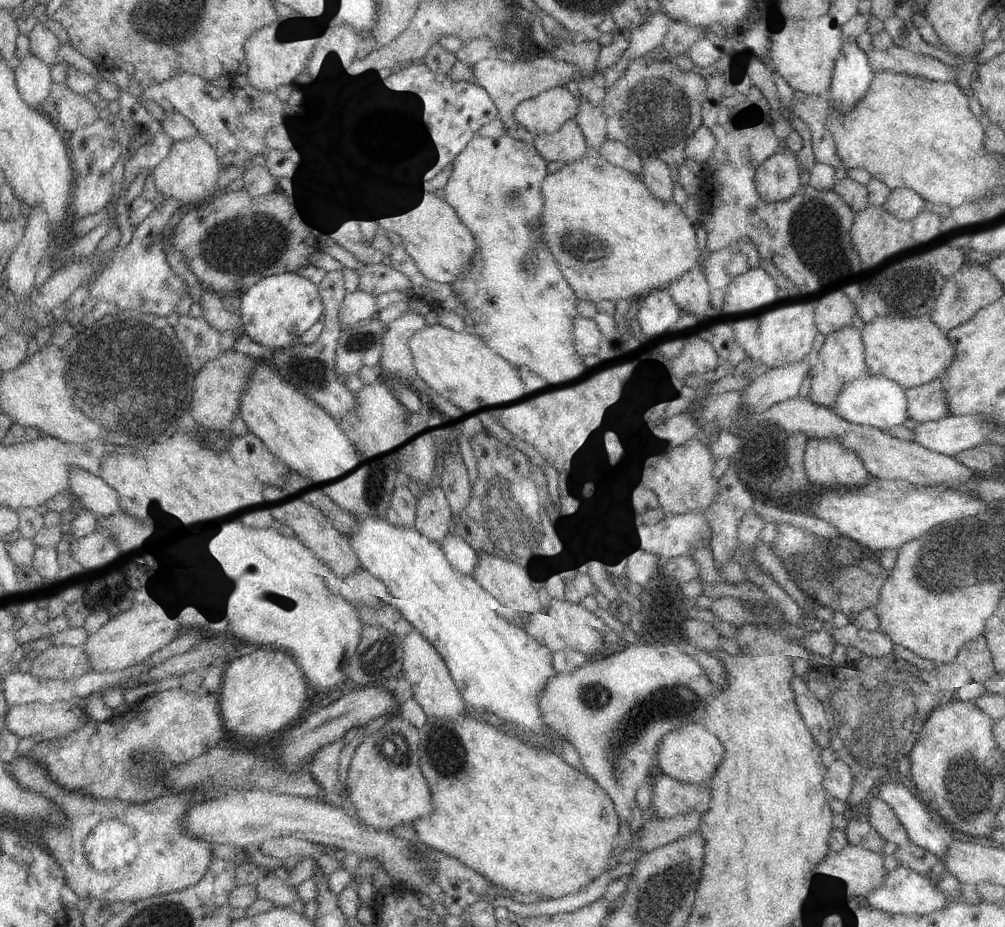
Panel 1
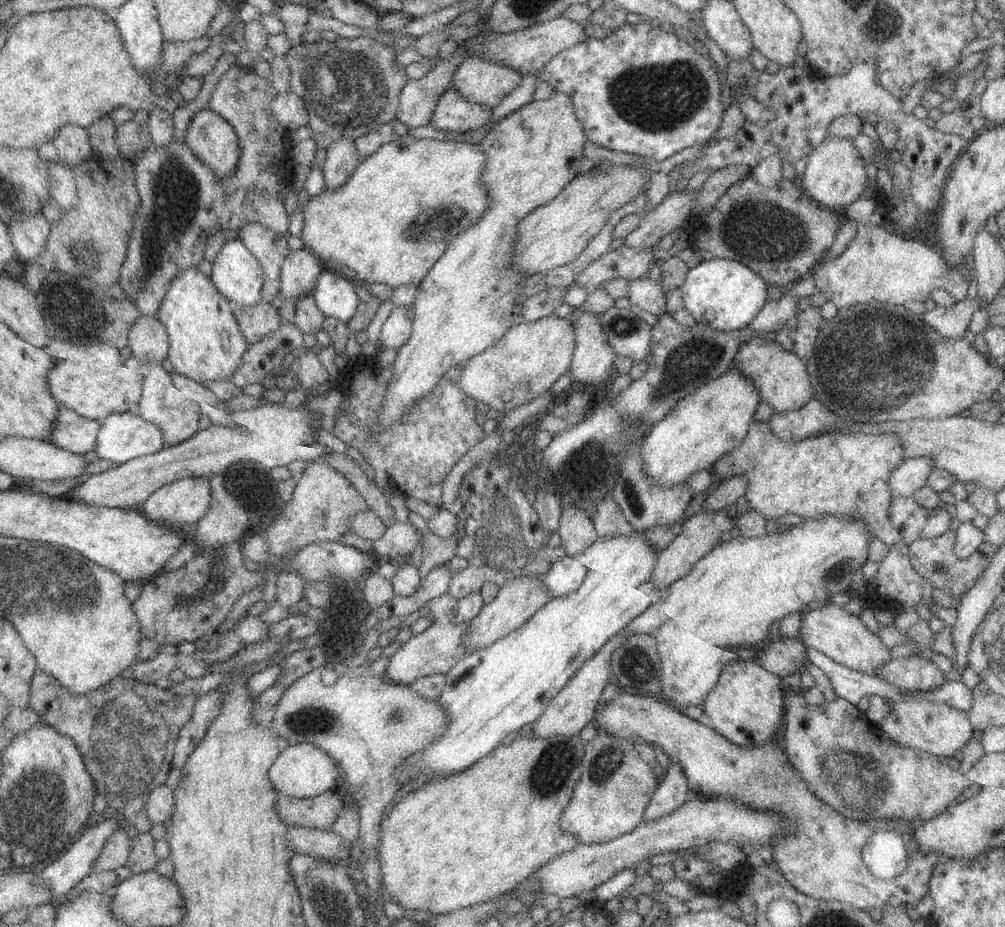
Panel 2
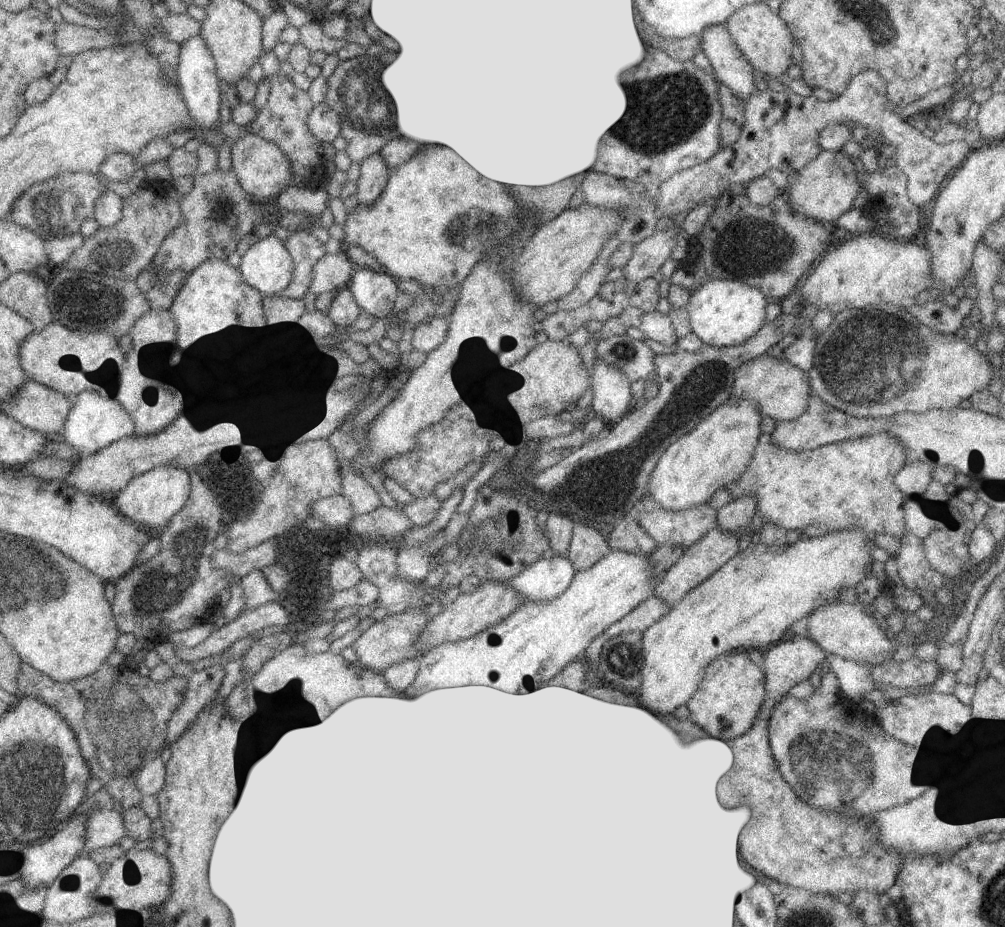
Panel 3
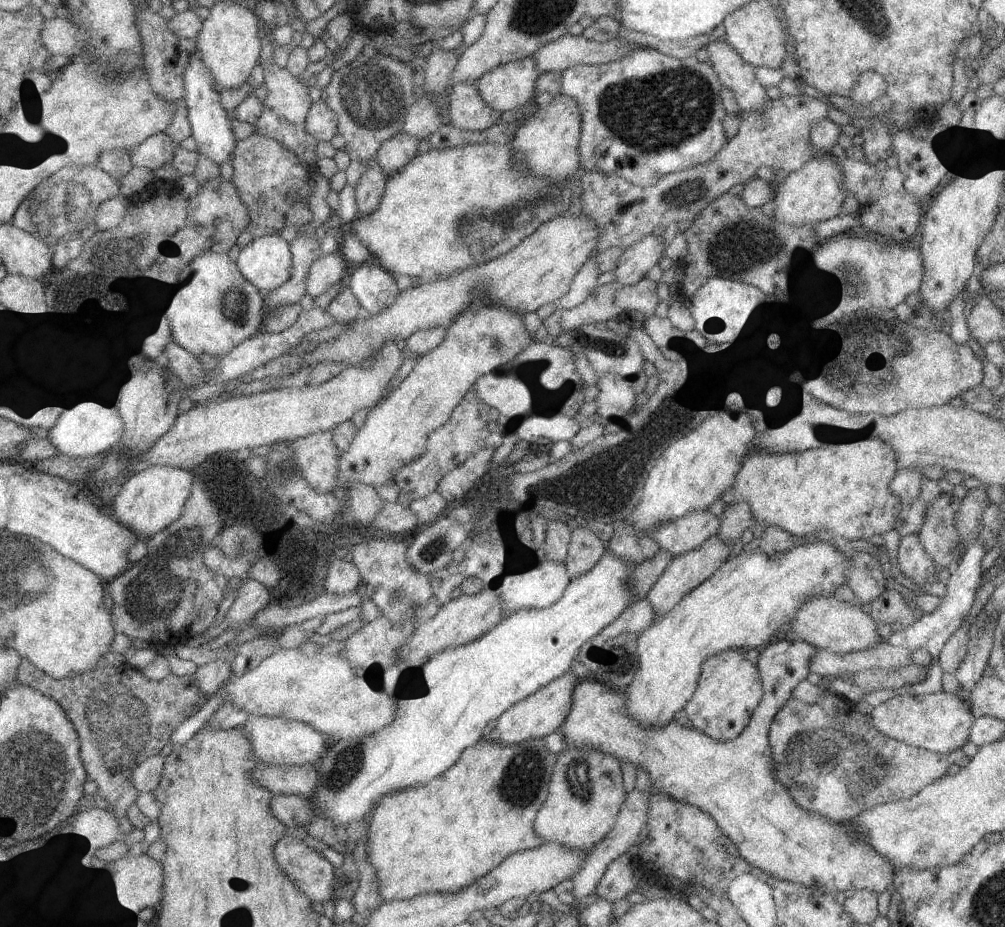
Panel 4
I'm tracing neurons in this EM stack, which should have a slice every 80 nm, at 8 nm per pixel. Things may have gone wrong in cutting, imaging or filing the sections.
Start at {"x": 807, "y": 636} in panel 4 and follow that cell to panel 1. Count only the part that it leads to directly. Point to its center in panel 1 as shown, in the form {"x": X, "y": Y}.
{"x": 127, "y": 639}

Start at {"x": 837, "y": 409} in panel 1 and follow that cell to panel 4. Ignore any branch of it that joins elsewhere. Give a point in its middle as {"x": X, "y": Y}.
{"x": 90, "y": 427}

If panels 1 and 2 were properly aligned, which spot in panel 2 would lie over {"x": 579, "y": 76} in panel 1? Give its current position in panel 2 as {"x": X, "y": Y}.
{"x": 441, "y": 53}

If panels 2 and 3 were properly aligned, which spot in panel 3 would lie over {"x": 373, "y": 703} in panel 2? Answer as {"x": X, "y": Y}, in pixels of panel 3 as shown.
{"x": 350, "y": 684}

